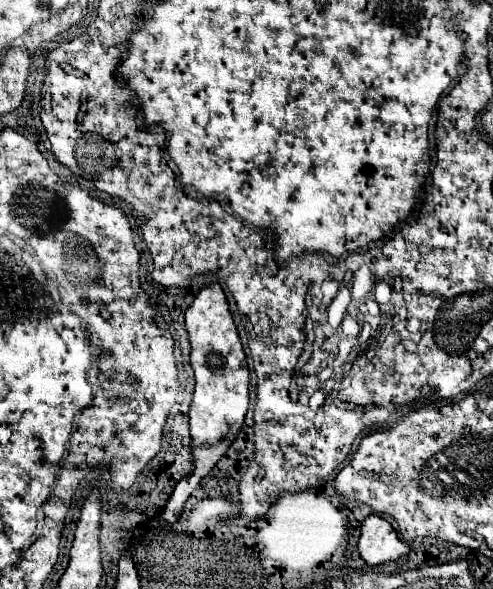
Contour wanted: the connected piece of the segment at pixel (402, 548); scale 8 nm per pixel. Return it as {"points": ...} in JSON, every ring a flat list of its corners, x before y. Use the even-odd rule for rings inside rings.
{"points":[[372,514,362,524,358,552,366,564,380,566,390,560,400,560,410,552,410,546,396,536,390,522]]}

